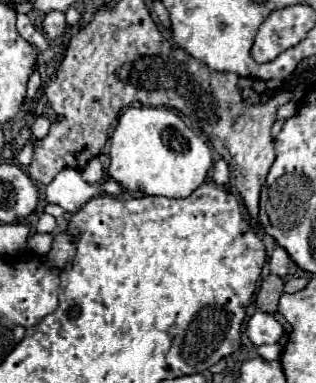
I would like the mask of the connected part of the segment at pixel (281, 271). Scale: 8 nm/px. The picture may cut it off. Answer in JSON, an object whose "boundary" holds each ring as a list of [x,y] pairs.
{"boundary":[[[277,246],[271,254],[271,260],[269,260],[269,268],[271,268],[271,274],[277,274],[281,278],[289,278],[297,272],[297,264],[289,258],[289,254]]]}

